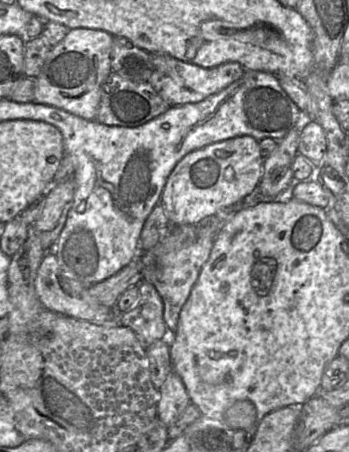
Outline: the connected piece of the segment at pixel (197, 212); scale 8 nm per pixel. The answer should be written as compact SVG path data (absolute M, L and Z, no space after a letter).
M251 136L230 138L186 154L170 173L160 199L171 226L196 224L221 209L239 206L257 190L263 164L259 141Z

